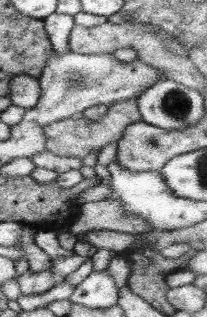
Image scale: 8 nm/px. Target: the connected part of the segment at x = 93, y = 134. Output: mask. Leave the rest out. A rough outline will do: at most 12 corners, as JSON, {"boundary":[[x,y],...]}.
{"boundary":[[136,98],[97,120],[82,115],[43,128],[43,149],[84,159],[118,141],[141,115]]}

